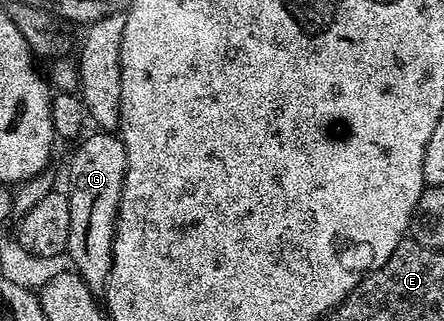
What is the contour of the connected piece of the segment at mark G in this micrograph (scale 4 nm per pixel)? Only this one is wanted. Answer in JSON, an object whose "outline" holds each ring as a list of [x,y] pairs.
{"outline":[[[103,129],[95,132],[97,135],[91,133],[85,134],[83,138],[75,144],[76,152],[72,155],[72,160],[68,163],[68,179],[72,182],[72,191],[67,192],[68,204],[70,205],[70,237],[68,238],[68,249],[66,252],[67,258],[72,258],[71,266],[74,268],[76,274],[84,278],[84,284],[89,287],[94,293],[103,292],[108,278],[110,277],[110,269],[112,268],[112,242],[116,236],[116,214],[120,211],[120,198],[122,197],[122,189],[124,188],[124,174],[128,168],[126,161],[126,149],[124,142],[120,140],[119,134],[109,133]]]}

